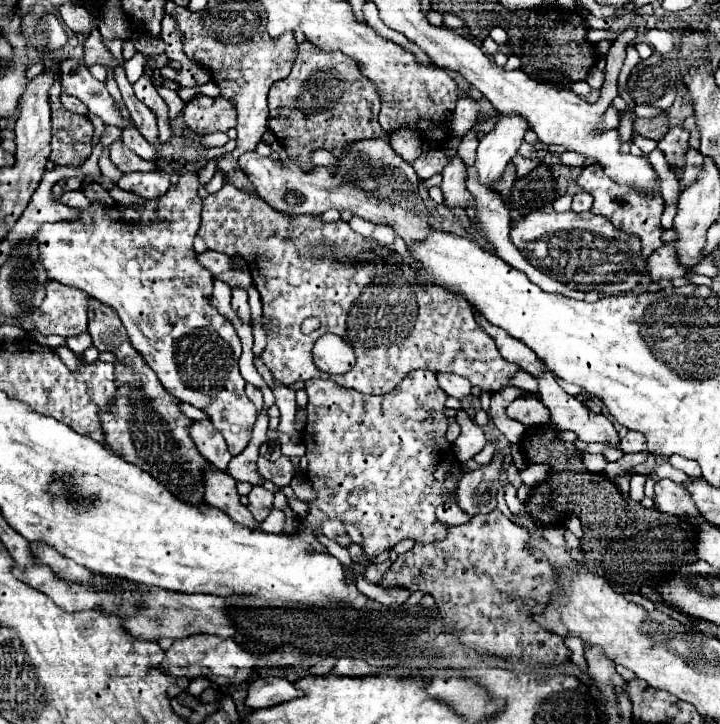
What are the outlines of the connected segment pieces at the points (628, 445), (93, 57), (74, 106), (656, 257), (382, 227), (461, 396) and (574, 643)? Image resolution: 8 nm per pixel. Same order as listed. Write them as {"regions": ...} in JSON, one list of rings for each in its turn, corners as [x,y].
{"regions":[[[[629,430],[625,434],[625,438],[621,438],[619,446],[621,446],[623,452],[641,452],[641,450],[645,450],[645,436],[641,436],[639,432]]],[[[95,26],[84,46],[84,62],[87,67],[93,64],[114,68],[119,64],[102,42],[101,34]]],[[[63,92],[60,97],[62,106],[75,114],[87,114],[88,108],[78,98],[69,96],[67,92]]],[[[669,242],[661,246],[657,252],[653,252],[653,256],[649,256],[647,270],[651,280],[659,280],[659,278],[681,278],[687,268],[679,262],[675,242]]],[[[377,224],[375,230],[373,230],[373,238],[379,242],[379,244],[393,244],[395,240],[395,232],[393,228],[389,228],[389,224]]],[[[437,374],[437,382],[445,390],[445,394],[449,394],[449,396],[453,396],[457,400],[465,400],[467,396],[471,396],[471,384],[463,376],[457,376],[457,374]]],[[[565,638],[565,646],[571,650],[571,660],[581,670],[585,670],[587,662],[585,662],[585,656],[583,656],[583,640],[579,640],[579,638]]]]}

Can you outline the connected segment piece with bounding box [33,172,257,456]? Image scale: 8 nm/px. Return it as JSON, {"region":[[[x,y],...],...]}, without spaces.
{"region":[[[185,172],[165,196],[147,200],[143,206],[127,208],[93,202],[89,210],[81,212],[79,220],[43,222],[33,244],[39,252],[39,262],[51,280],[87,292],[91,298],[111,306],[119,314],[133,348],[139,350],[153,372],[157,372],[163,388],[181,402],[205,410],[213,426],[227,440],[229,452],[237,456],[251,438],[257,412],[245,394],[245,380],[239,372],[241,340],[233,324],[211,306],[213,276],[207,268],[197,264],[197,254],[193,252],[193,240],[201,222],[201,198],[197,196],[197,186],[197,176]]]}

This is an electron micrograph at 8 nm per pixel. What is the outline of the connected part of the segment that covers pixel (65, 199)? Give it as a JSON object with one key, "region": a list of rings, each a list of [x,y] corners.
{"region":[[[82,190],[66,192],[61,197],[63,204],[78,209],[86,209],[90,206],[90,201],[87,199]]]}

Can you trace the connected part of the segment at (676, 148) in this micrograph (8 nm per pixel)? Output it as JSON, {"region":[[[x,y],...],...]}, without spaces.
{"region":[[[683,124],[669,128],[669,132],[659,140],[659,148],[663,150],[669,166],[683,164],[683,152],[689,146],[687,142],[689,142],[689,130]]]}

